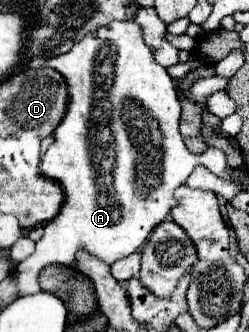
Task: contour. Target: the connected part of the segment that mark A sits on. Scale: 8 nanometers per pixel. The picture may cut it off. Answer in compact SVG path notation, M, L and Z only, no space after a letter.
M113 21L113 23L105 25L105 27L99 27L97 37L83 37L83 39L81 39L79 43L75 43L67 53L57 55L57 57L49 57L49 59L45 61L45 67L51 67L51 69L59 71L59 73L63 75L63 79L67 81L67 85L69 85L69 87L67 87L67 89L69 89L67 113L65 113L63 121L59 123L59 127L57 127L55 133L53 133L55 143L49 147L49 151L43 155L43 161L41 161L41 173L43 173L45 177L55 179L57 183L61 183L61 187L63 187L63 191L65 191L65 203L63 203L59 215L47 223L45 235L37 241L35 253L29 255L25 261L21 261L19 267L17 267L17 275L19 275L19 293L21 293L21 295L25 295L25 293L35 293L35 279L37 279L37 275L39 275L39 271L41 271L43 267L53 265L53 263L73 267L73 265L75 265L75 253L77 253L79 249L85 249L87 253L91 253L91 255L103 259L103 261L109 263L109 265L115 263L115 261L121 259L121 257L127 257L127 255L135 253L135 251L147 241L147 237L151 235L151 231L153 231L159 223L165 221L165 217L169 215L169 211L173 209L173 205L177 205L177 199L173 197L173 193L175 193L177 187L181 187L181 185L187 181L187 177L191 175L191 171L193 171L197 165L203 165L203 167L207 167L209 171L213 171L215 175L219 175L219 177L223 177L223 179L227 179L227 181L233 181L233 179L229 177L229 173L227 173L229 167L227 167L227 161L225 161L223 151L219 151L219 149L207 149L207 155L195 155L195 153L191 153L191 151L185 147L183 137L181 137L181 133L179 133L181 105L179 105L179 101L177 101L175 85L173 85L173 81L171 81L167 69L161 67L161 65L157 65L157 63L153 63L153 53L151 53L149 47L145 45L145 41L143 41L143 31L141 31L141 27L139 27L137 23L133 23L133 21Z

